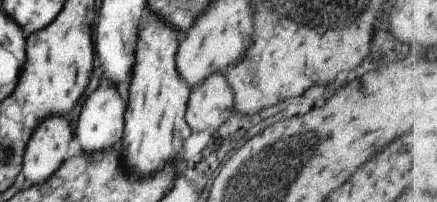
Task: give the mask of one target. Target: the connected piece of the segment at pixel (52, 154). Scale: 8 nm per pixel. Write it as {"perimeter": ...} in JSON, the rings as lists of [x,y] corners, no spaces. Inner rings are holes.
{"perimeter":[[[64,115],[45,117],[45,121],[40,121],[33,129],[24,147],[20,169],[31,185],[43,184],[60,167],[69,149],[69,141],[73,140],[71,132]]]}

